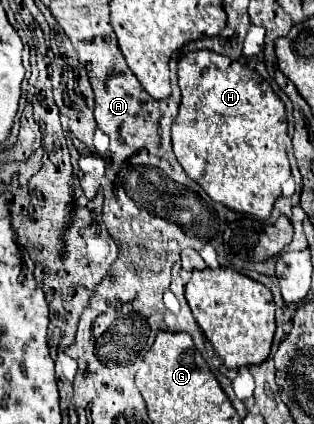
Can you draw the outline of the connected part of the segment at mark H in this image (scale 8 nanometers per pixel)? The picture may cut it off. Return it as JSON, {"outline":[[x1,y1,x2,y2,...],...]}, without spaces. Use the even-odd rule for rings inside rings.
{"outline":[[199,50,183,55,177,63,178,85,181,90,179,114,171,126,173,152,191,180,227,208,243,214,251,214,259,220,271,216,273,204,279,198,285,180,289,180,289,158,287,158,287,118,285,104,273,92,271,84,261,78,255,70,221,56,211,50]]}

